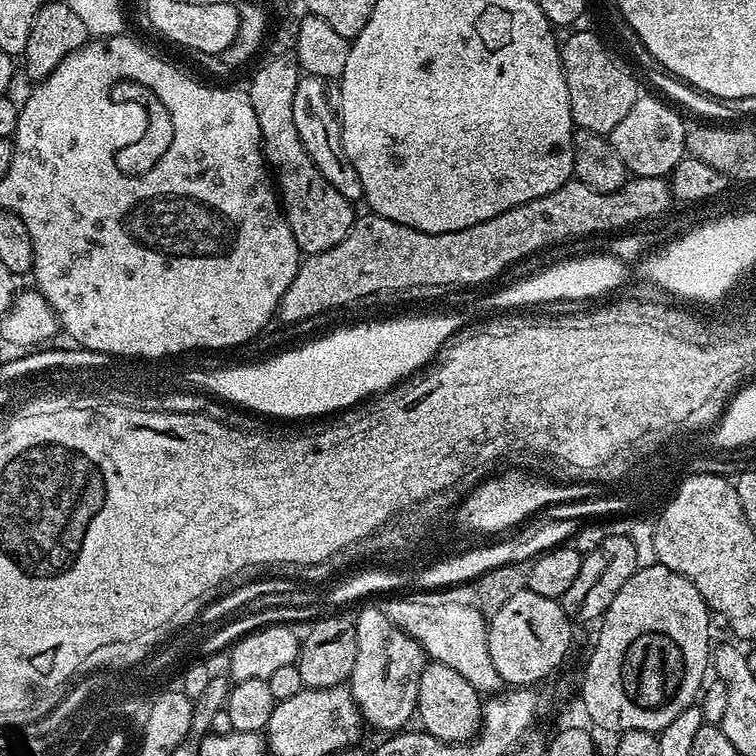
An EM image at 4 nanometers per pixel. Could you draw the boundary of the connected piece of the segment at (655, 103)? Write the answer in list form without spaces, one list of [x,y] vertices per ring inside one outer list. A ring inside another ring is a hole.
[[[641,95],[634,106],[630,106],[626,118],[622,118],[622,122],[618,122],[610,134],[613,149],[632,176],[667,177],[686,156],[684,142],[687,131],[684,120],[671,103],[660,100]]]

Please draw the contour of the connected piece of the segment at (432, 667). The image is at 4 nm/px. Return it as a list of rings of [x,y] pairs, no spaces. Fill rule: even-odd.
[[[435,662],[425,663],[422,674],[418,678],[418,702],[416,716],[420,720],[419,727],[447,744],[462,744],[471,740],[480,730],[482,715],[482,696],[458,674],[458,670],[450,670],[450,666],[442,666]]]

